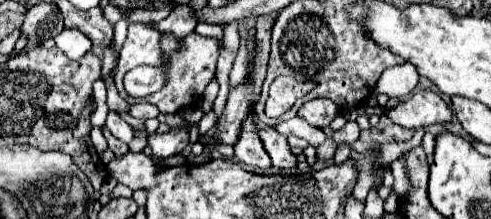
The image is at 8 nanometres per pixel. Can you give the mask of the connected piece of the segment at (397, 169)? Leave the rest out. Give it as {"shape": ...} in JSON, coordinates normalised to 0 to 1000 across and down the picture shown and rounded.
{"shape":[[[823,703],[798,740],[798,795],[802,808],[800,868],[809,900],[823,900],[831,877],[831,776],[823,767]]]}

